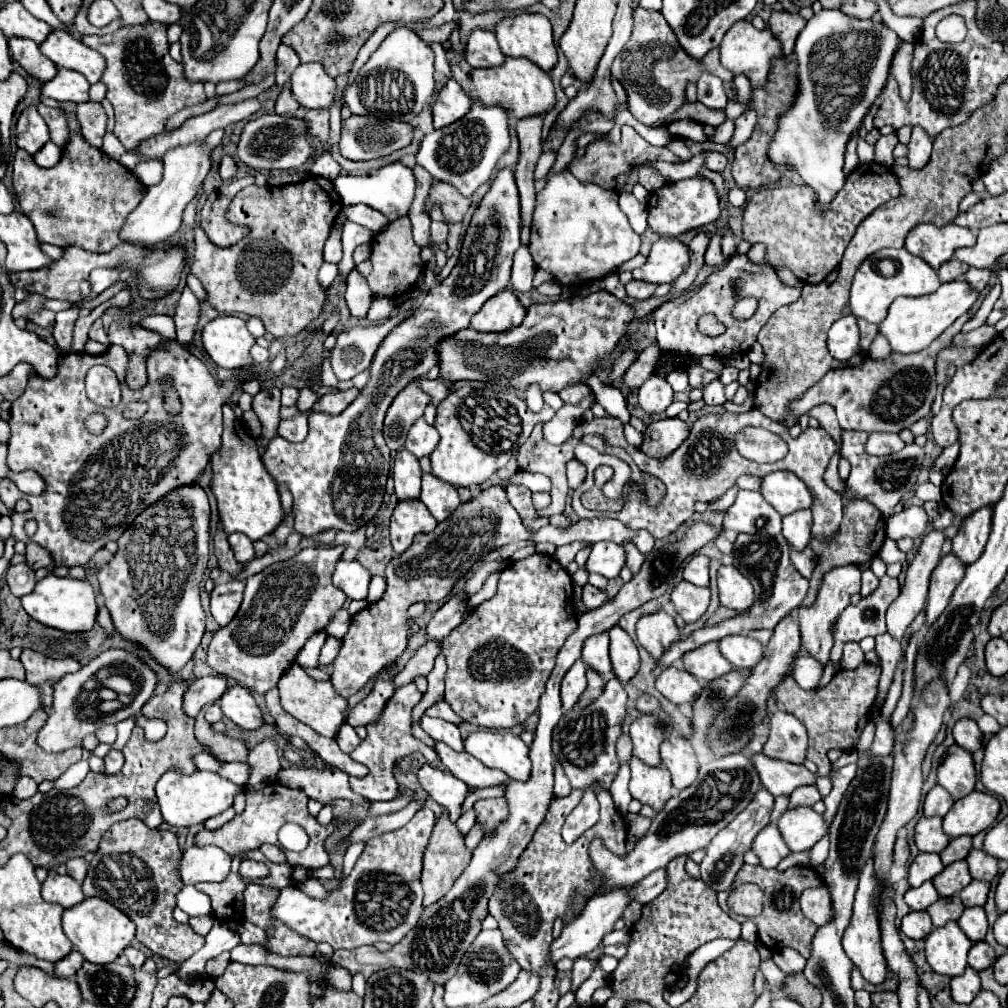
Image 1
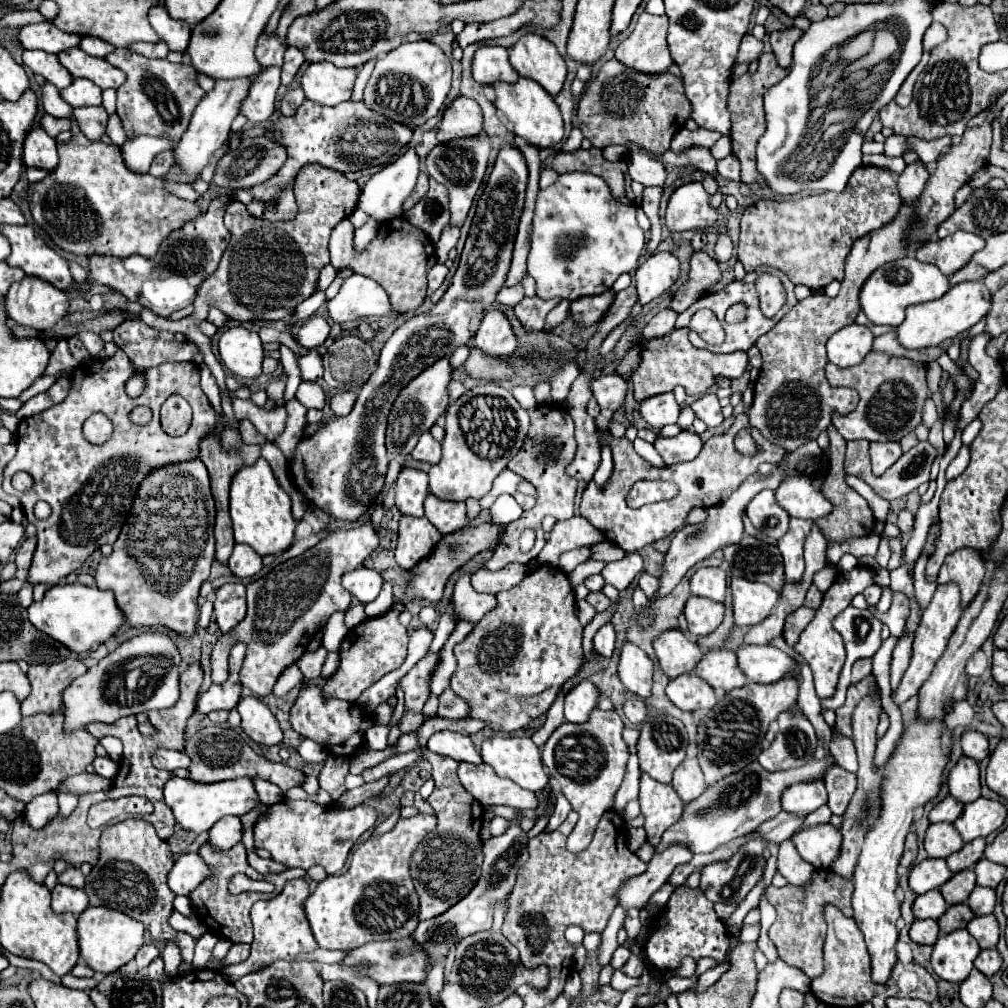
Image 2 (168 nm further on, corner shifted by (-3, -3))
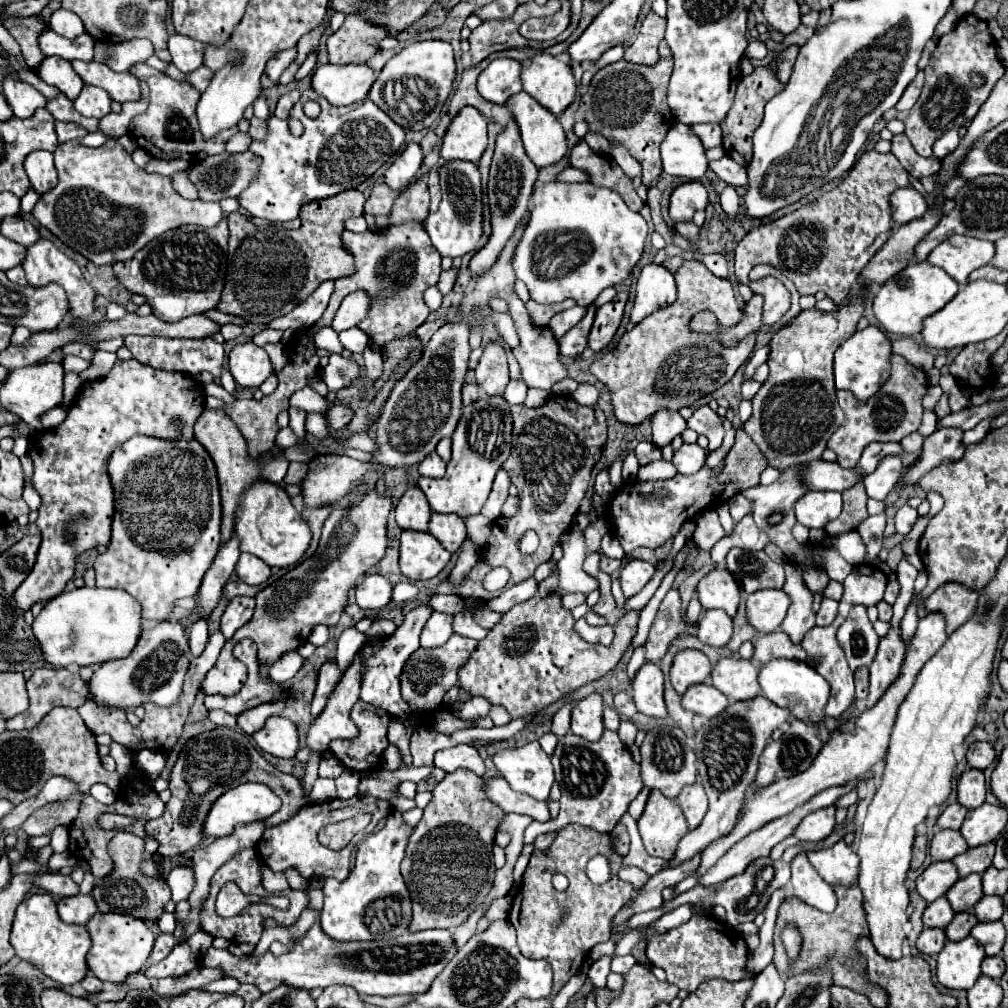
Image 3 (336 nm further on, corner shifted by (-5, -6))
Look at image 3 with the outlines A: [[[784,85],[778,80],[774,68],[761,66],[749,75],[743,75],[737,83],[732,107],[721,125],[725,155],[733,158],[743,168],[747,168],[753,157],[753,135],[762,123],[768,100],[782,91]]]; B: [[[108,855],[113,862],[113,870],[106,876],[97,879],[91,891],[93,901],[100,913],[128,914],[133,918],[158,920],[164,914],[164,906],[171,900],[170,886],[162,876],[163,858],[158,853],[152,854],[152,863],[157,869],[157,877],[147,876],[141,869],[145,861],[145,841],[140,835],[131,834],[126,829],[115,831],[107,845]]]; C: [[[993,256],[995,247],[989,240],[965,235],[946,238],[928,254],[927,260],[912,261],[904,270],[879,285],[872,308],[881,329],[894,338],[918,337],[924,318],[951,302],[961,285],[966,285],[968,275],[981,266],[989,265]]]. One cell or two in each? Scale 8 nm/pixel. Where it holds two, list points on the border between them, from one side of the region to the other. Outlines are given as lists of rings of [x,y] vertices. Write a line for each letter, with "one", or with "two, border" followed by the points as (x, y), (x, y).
A: one
B: one
C: two, border (927, 260), (929, 263), (941, 267), (960, 285)

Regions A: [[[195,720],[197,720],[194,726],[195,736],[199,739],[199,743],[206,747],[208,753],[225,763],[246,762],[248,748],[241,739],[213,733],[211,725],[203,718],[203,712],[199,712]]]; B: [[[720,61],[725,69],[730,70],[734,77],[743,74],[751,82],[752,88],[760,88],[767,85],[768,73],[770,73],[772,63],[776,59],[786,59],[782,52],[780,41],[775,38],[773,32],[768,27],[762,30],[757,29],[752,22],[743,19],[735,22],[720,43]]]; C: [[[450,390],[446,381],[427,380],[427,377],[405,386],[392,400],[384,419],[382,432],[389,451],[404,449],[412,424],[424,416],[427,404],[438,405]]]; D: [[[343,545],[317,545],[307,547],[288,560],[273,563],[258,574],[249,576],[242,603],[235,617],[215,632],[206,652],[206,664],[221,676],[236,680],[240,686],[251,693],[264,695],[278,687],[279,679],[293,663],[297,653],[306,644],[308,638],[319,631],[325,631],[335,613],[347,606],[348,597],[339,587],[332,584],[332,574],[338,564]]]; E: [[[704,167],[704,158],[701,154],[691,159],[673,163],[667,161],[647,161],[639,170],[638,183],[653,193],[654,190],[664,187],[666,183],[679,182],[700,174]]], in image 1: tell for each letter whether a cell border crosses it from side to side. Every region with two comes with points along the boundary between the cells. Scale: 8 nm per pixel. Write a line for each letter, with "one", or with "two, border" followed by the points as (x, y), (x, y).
A: one
B: one
C: two, border (417, 381), (418, 386), (432, 402)
D: one
E: two, border (644, 164), (660, 173), (666, 182)

